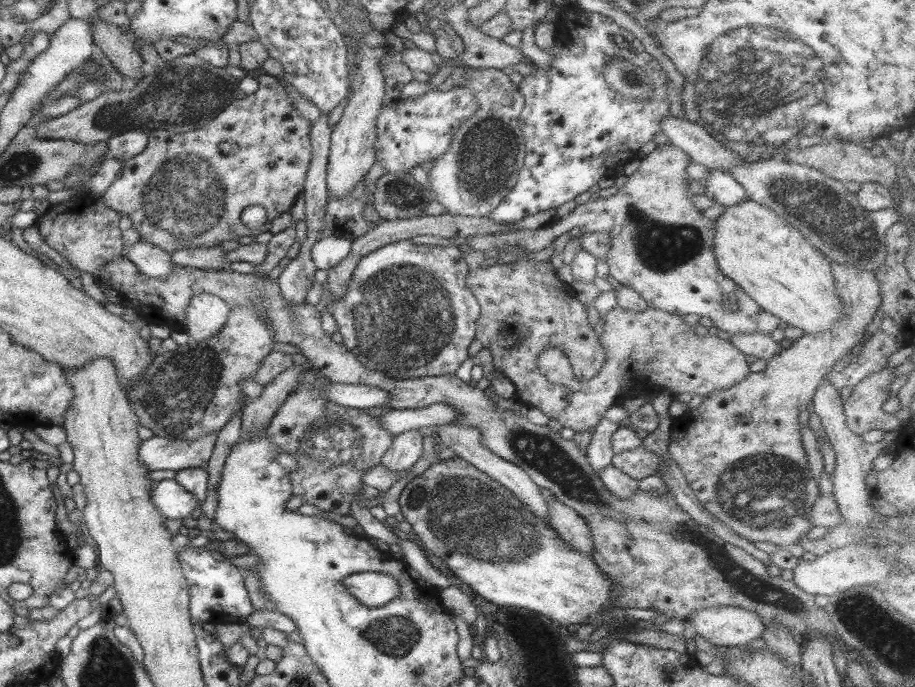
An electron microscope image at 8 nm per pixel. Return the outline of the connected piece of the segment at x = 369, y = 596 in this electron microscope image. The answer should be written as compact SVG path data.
M361 572L343 578L346 592L368 608L380 608L399 595L396 577L386 573Z

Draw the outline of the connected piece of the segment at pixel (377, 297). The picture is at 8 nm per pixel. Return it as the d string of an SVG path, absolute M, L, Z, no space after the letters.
M411 239L394 242L381 246L378 250L374 250L370 254L366 254L364 258L361 258L358 267L352 272L352 279L348 283L348 291L345 292L344 298L339 300L338 303L329 304L326 308L328 313L336 320L338 332L343 338L342 346L348 348L348 351L356 355L356 358L371 371L383 372L388 378L399 381L455 374L460 365L464 364L469 358L468 350L475 340L476 322L481 314L480 304L476 301L476 297L472 295L465 282L471 271L472 269L463 259L462 251L453 245L442 247L440 245L414 244Z

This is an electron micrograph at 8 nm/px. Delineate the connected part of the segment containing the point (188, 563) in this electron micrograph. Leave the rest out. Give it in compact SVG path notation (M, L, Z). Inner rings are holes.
M184 548L180 549L178 556L190 591L189 611L193 630L198 633L202 630L202 622L217 623L244 623L253 613L249 593L245 587L245 580L240 570L220 552L212 548Z

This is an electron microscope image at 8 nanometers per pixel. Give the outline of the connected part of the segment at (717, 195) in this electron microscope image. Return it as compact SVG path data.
M709 170L701 185L717 205L734 206L748 199L745 188L726 170Z

